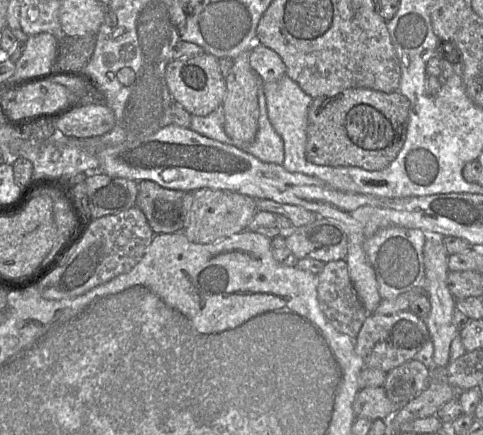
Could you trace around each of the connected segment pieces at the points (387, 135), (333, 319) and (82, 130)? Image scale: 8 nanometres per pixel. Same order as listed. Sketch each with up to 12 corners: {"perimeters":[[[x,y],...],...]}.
{"perimeters":[[[350,88],[312,100],[306,159],[378,171],[409,100]],[[345,259],[324,265],[317,290],[327,321],[356,339],[369,313]],[[103,102],[74,109],[54,121],[63,135],[100,136],[114,113]]]}

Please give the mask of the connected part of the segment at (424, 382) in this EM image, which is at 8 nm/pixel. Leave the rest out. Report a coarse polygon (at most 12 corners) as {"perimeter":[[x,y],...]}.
{"perimeter":[[411,359],[383,388],[400,408],[429,386],[430,370]]}

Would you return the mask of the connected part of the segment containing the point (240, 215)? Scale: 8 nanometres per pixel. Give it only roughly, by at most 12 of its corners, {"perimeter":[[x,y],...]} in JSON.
{"perimeter":[[228,190],[184,196],[189,241],[247,229],[256,200]]}

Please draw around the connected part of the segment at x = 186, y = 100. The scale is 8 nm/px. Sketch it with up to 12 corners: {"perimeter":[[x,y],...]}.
{"perimeter":[[215,56],[172,60],[165,79],[192,116],[223,109],[226,82]]}

